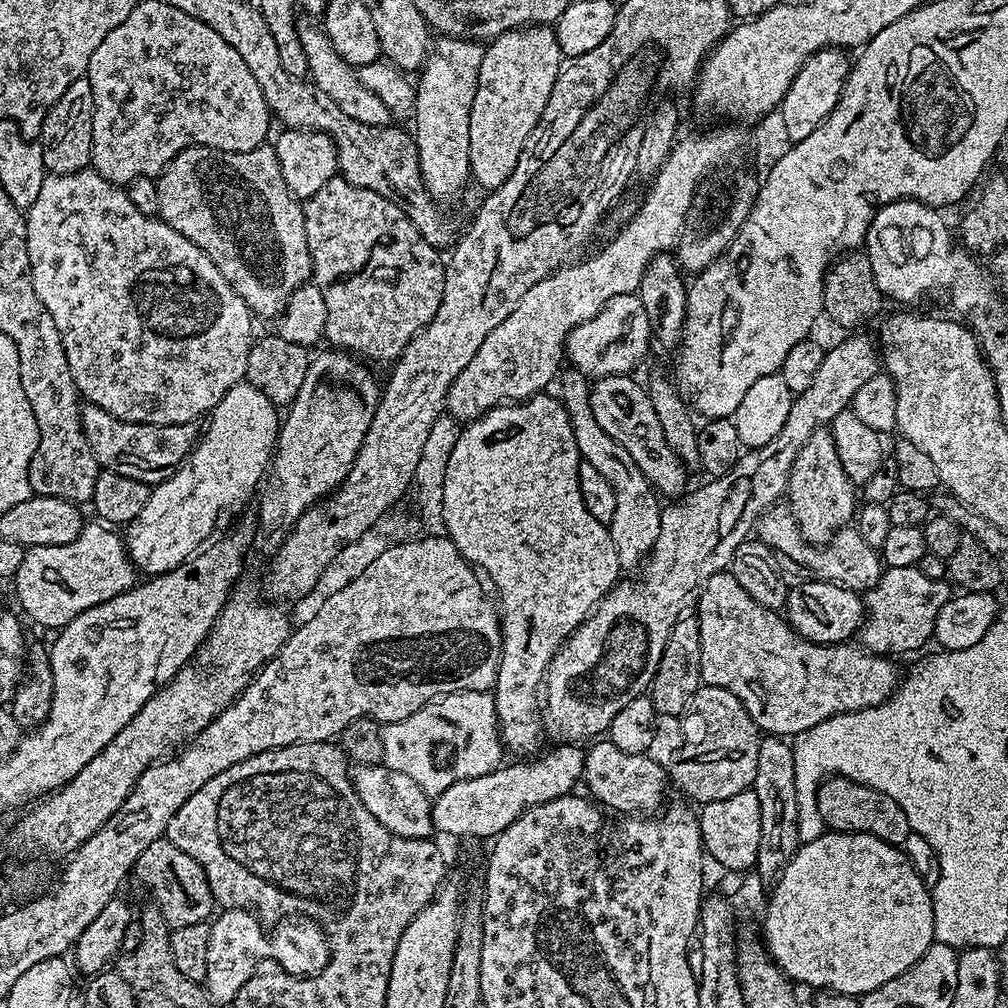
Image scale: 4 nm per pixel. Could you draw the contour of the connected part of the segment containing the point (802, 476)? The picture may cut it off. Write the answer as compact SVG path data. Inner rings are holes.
M831 431L814 433L810 442L802 446L798 458L794 458L786 493L787 503L796 515L804 539L810 544L823 546L834 538L838 529L851 525L858 512L856 496L858 500L857 485L852 483L846 470L842 468L842 458L838 458Z

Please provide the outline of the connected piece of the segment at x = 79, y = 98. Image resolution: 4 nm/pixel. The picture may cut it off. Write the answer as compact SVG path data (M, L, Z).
M81 78L70 82L66 94L50 106L46 118L38 125L38 143L42 150L42 162L45 173L74 174L78 170L89 167L92 163L92 111L94 110L94 94L90 82Z

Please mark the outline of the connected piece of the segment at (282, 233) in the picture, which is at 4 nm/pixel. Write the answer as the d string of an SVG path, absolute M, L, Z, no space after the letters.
M271 143L245 152L187 148L165 166L156 185L159 219L208 255L253 317L279 317L294 290L312 280L304 206L286 186Z

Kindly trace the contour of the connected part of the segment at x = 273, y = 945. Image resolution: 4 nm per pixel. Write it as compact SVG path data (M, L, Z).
M225 909L219 914L211 923L204 980L210 997L221 1004L235 1001L238 990L268 958L274 959L271 961L295 976L319 976L329 962L331 948L328 938L315 920L308 917L285 919L275 925L276 932L269 937L259 917L249 909Z

